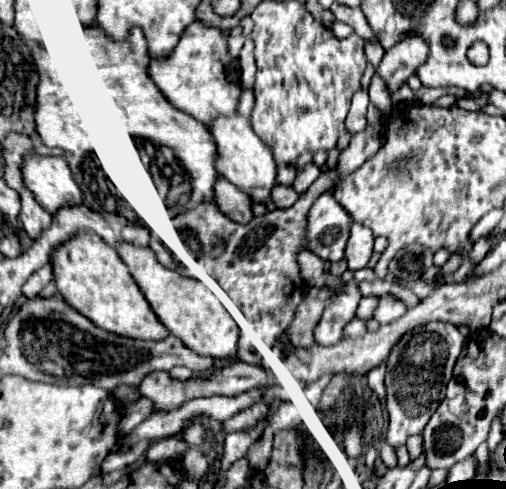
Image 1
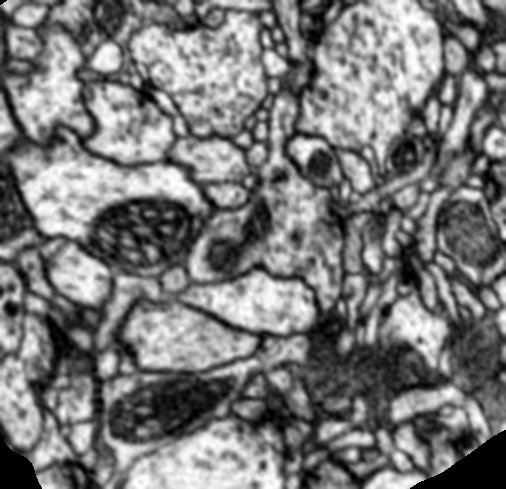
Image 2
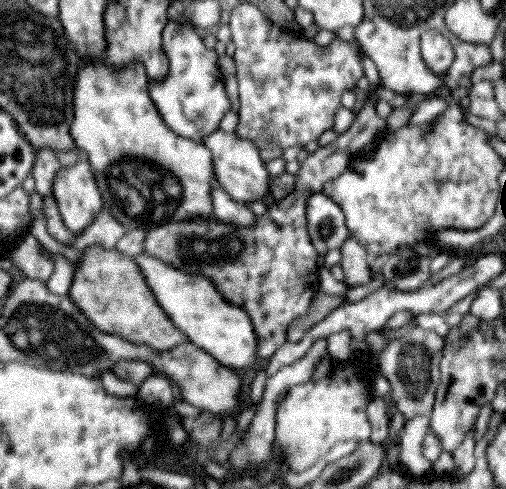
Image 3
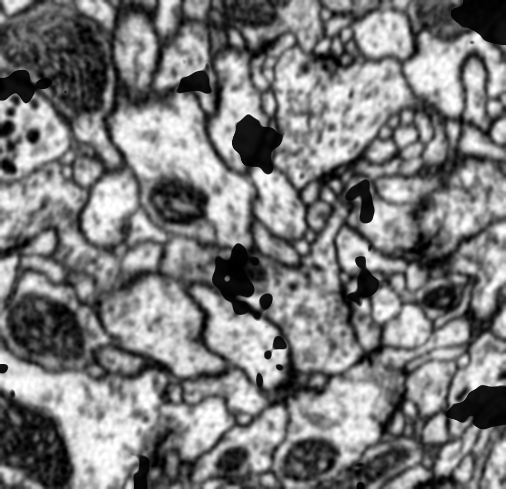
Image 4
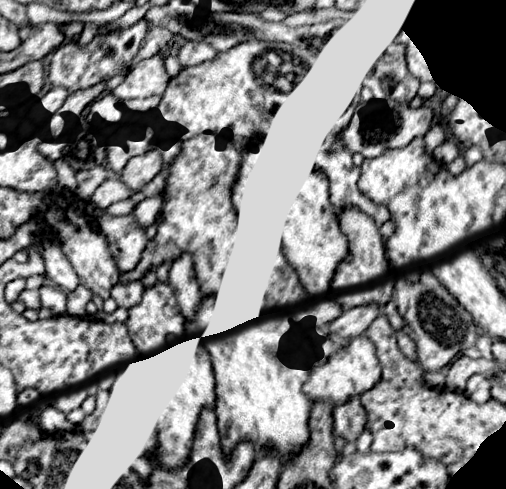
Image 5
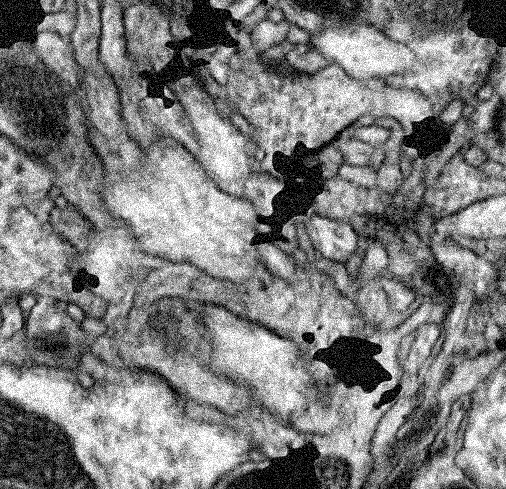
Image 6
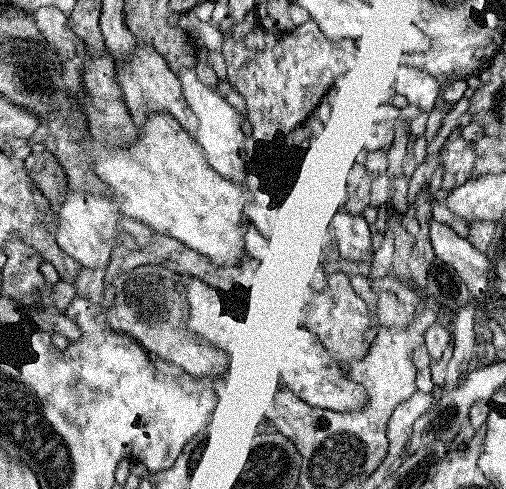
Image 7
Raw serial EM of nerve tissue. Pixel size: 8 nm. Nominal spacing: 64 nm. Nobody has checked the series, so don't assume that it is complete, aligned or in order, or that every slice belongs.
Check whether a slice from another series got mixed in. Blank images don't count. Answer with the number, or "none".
none

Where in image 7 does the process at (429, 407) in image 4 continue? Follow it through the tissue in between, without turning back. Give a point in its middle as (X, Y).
(437, 338)

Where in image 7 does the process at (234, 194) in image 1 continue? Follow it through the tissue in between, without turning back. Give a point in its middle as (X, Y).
(260, 249)

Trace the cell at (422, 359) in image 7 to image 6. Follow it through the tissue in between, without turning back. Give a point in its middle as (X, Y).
(406, 346)

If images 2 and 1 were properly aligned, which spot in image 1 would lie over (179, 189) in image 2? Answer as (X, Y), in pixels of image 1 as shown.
(208, 168)

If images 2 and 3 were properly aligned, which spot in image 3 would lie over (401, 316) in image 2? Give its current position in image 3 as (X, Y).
(310, 404)

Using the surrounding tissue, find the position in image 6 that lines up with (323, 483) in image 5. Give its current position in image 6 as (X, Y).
(46, 160)

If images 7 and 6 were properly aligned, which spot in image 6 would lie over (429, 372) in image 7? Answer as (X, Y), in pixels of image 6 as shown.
(416, 371)

